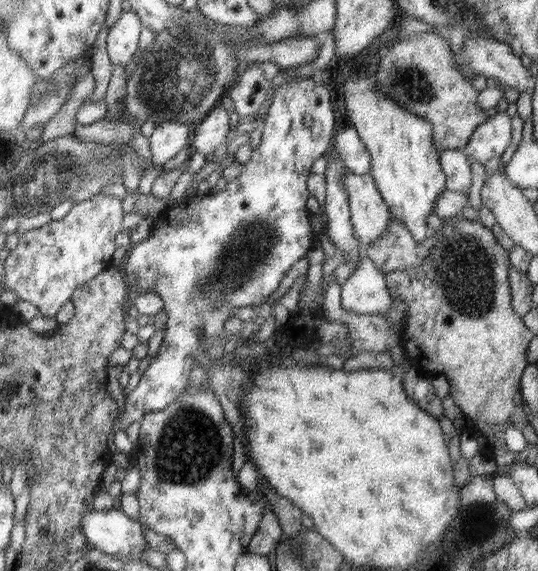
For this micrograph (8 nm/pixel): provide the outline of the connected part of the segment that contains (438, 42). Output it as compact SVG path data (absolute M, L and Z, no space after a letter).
M436 31L417 33L415 37L405 37L397 41L391 48L387 48L387 52L381 54L379 68L371 76L378 78L378 86L387 96L394 97L411 113L417 113L434 125L434 141L438 149L463 149L470 142L469 136L473 136L479 122L485 122L487 118L485 112L481 112L482 106L478 104L479 92L457 70L457 62L447 44L446 36Z

